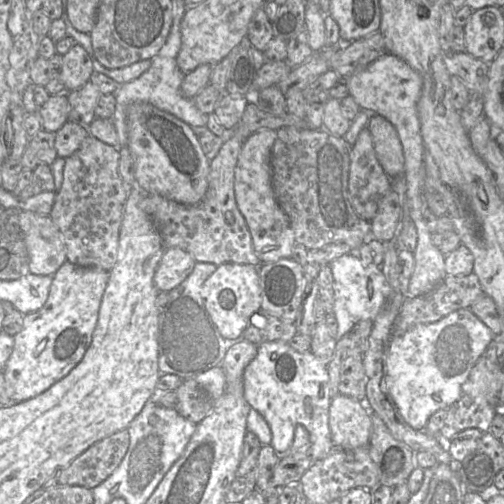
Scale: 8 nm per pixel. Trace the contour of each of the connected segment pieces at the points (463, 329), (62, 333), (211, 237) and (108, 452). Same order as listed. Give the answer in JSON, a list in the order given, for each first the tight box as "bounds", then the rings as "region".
[{"bounds":[385,308,494,430],"region":[[[469,308],[455,310],[435,322],[415,325],[401,336],[391,338],[386,358],[385,381],[405,422],[416,430],[425,430],[433,413],[456,402],[461,396],[463,383],[494,338],[494,333]]]},{"bounds":[3,261,108,402],"region":[[[68,261],[56,271],[45,304],[38,311],[24,315],[22,329],[14,335],[13,350],[3,370],[11,402],[22,402],[43,393],[82,360],[92,341],[108,279],[108,271]]]},{"bounds":[142,133,261,267],"region":[[[234,133],[210,160],[208,188],[198,203],[187,205],[155,194],[145,195],[142,209],[156,224],[165,248],[180,248],[197,262],[216,265],[232,262],[256,267],[261,264],[254,252],[250,231],[237,206],[234,193],[235,167],[246,138],[240,133]]]},{"bounds":[41,429,130,489],"region":[[[128,429],[117,431],[94,443],[66,467],[57,471],[41,488],[67,485],[89,489],[107,479],[123,460],[130,443]]]}]

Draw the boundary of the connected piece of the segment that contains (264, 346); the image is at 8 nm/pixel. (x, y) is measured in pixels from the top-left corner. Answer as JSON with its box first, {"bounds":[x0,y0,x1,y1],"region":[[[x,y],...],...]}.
{"bounds":[243,341,334,461],"region":[[[287,341],[264,342],[257,346],[256,357],[247,365],[243,374],[244,398],[248,405],[259,412],[268,423],[272,440],[270,445],[280,455],[289,451],[294,431],[303,426],[310,435],[310,454],[314,461],[325,458],[334,448],[329,427],[329,407],[333,398],[327,366],[311,351],[294,350]]]}

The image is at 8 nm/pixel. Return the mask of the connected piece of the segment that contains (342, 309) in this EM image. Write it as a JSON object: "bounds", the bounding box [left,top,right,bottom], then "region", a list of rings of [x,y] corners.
{"bounds":[329,253,395,340],"region":[[[354,253],[344,254],[329,263],[333,276],[333,315],[337,322],[337,340],[350,332],[361,320],[374,320],[395,291],[388,283],[381,266],[365,265]]]}

